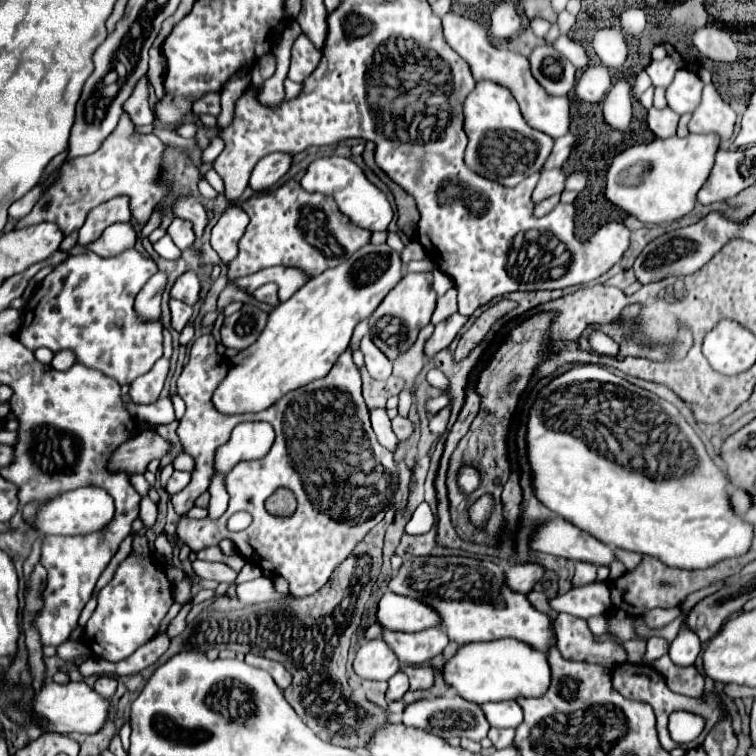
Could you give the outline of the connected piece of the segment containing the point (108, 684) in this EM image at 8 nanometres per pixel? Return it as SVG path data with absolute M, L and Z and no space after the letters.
M100 677L94 685L94 689L98 689L98 693L104 697L104 699L110 699L116 691L116 679L112 677Z

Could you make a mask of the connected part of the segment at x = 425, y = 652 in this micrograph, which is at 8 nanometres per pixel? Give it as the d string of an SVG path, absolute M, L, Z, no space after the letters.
M430 627L418 633L386 631L384 641L390 643L390 647L404 665L422 665L432 657L440 655L450 639L440 627Z

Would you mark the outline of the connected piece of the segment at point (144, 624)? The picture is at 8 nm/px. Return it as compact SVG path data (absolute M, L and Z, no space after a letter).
M144 535L134 537L134 555L126 557L112 581L98 593L98 605L84 627L82 643L106 661L122 661L130 657L140 645L148 643L158 631L168 607L172 605L172 583L166 579L164 567L154 561L152 549Z

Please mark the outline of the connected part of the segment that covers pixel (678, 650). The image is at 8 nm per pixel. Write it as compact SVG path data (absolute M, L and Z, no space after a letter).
M682 623L676 639L672 641L670 645L670 659L676 663L676 665L682 665L682 667L688 667L688 665L694 665L696 657L700 655L702 651L702 645L700 645L700 639L698 635L694 635L694 631L690 631L686 627L686 623Z

